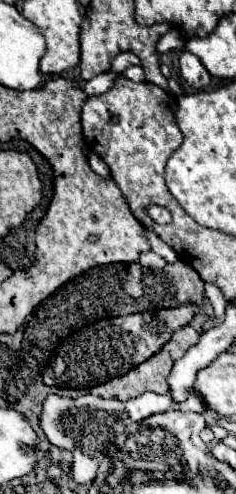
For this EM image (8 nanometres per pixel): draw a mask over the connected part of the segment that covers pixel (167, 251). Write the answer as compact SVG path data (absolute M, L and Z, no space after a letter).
M143 227L143 233L145 233L145 237L147 237L147 241L151 243L151 249L157 253L157 255L161 255L167 263L175 263L179 257L177 257L177 253L155 233L155 231L151 231L151 229L147 229L147 227Z

